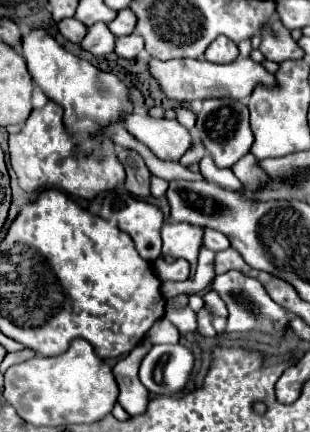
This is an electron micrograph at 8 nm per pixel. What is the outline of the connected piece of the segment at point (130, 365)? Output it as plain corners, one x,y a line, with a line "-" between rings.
143,340
113,366
113,374
119,384
119,398
117,400
131,416
145,412
147,402
149,402
149,392
141,384
139,374
137,374
141,360
149,348
151,348
151,344
147,340

